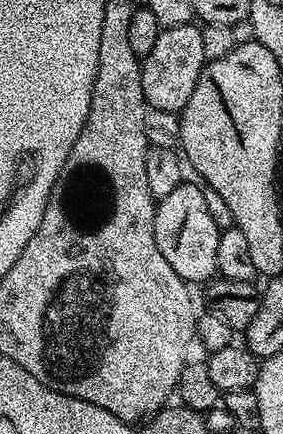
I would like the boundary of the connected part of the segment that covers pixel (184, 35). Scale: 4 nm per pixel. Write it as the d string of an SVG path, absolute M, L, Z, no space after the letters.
M185 22L180 26L160 29L153 49L144 56L138 67L148 107L154 111L157 109L182 112L187 107L189 96L192 95L206 62L205 47L198 25Z

